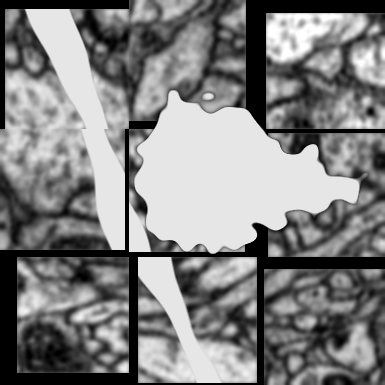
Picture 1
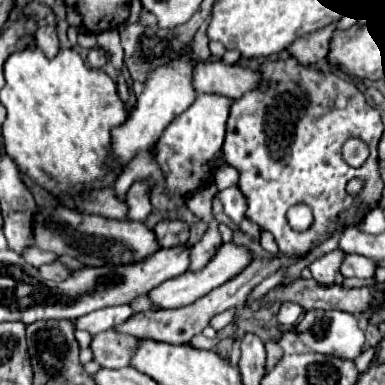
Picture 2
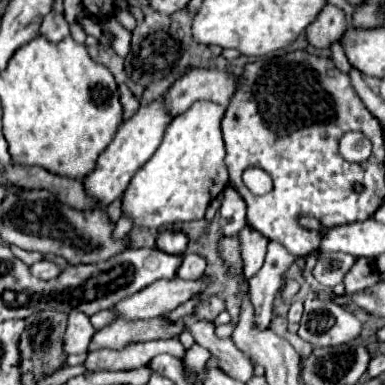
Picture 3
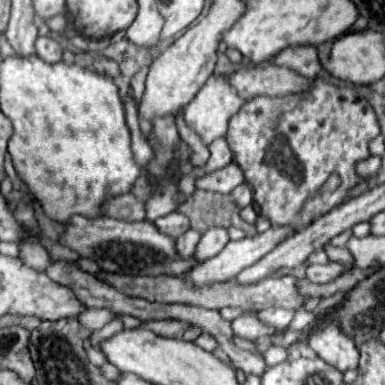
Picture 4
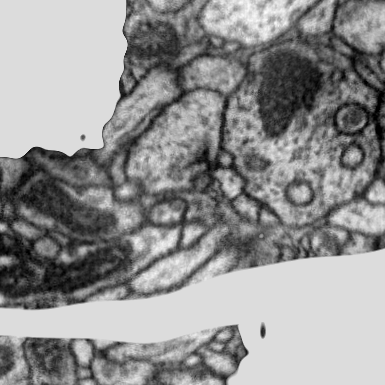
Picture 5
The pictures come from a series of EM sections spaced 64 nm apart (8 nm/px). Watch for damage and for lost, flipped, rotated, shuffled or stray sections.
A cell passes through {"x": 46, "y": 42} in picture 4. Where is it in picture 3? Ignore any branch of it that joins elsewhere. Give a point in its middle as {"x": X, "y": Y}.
{"x": 55, "y": 27}

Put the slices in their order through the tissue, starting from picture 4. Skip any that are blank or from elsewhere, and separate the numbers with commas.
4, 1, 2, 5, 3

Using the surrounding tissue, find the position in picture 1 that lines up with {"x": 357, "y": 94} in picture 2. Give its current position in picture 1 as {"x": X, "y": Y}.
{"x": 378, "y": 103}

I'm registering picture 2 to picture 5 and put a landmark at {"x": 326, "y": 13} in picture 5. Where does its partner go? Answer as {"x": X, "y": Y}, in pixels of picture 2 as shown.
{"x": 328, "y": 35}

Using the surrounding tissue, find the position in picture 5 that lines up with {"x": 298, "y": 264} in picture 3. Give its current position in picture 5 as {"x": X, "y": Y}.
{"x": 295, "y": 234}

